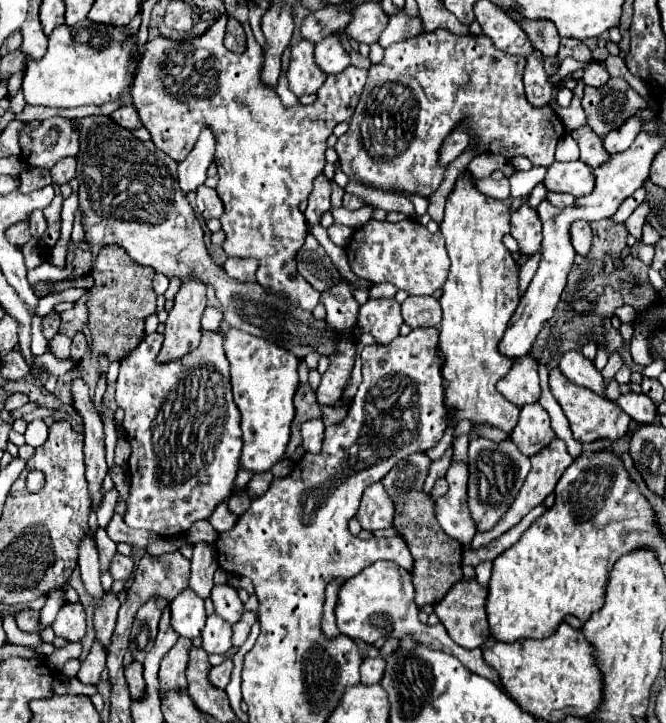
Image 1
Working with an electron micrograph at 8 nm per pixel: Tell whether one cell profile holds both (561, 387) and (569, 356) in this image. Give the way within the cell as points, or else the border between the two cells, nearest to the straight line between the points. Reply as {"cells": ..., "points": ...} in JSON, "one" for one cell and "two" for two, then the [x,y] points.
{"cells":"two","points":[[557,368],[560,369],[570,383],[591,389],[598,395],[606,396]]}

